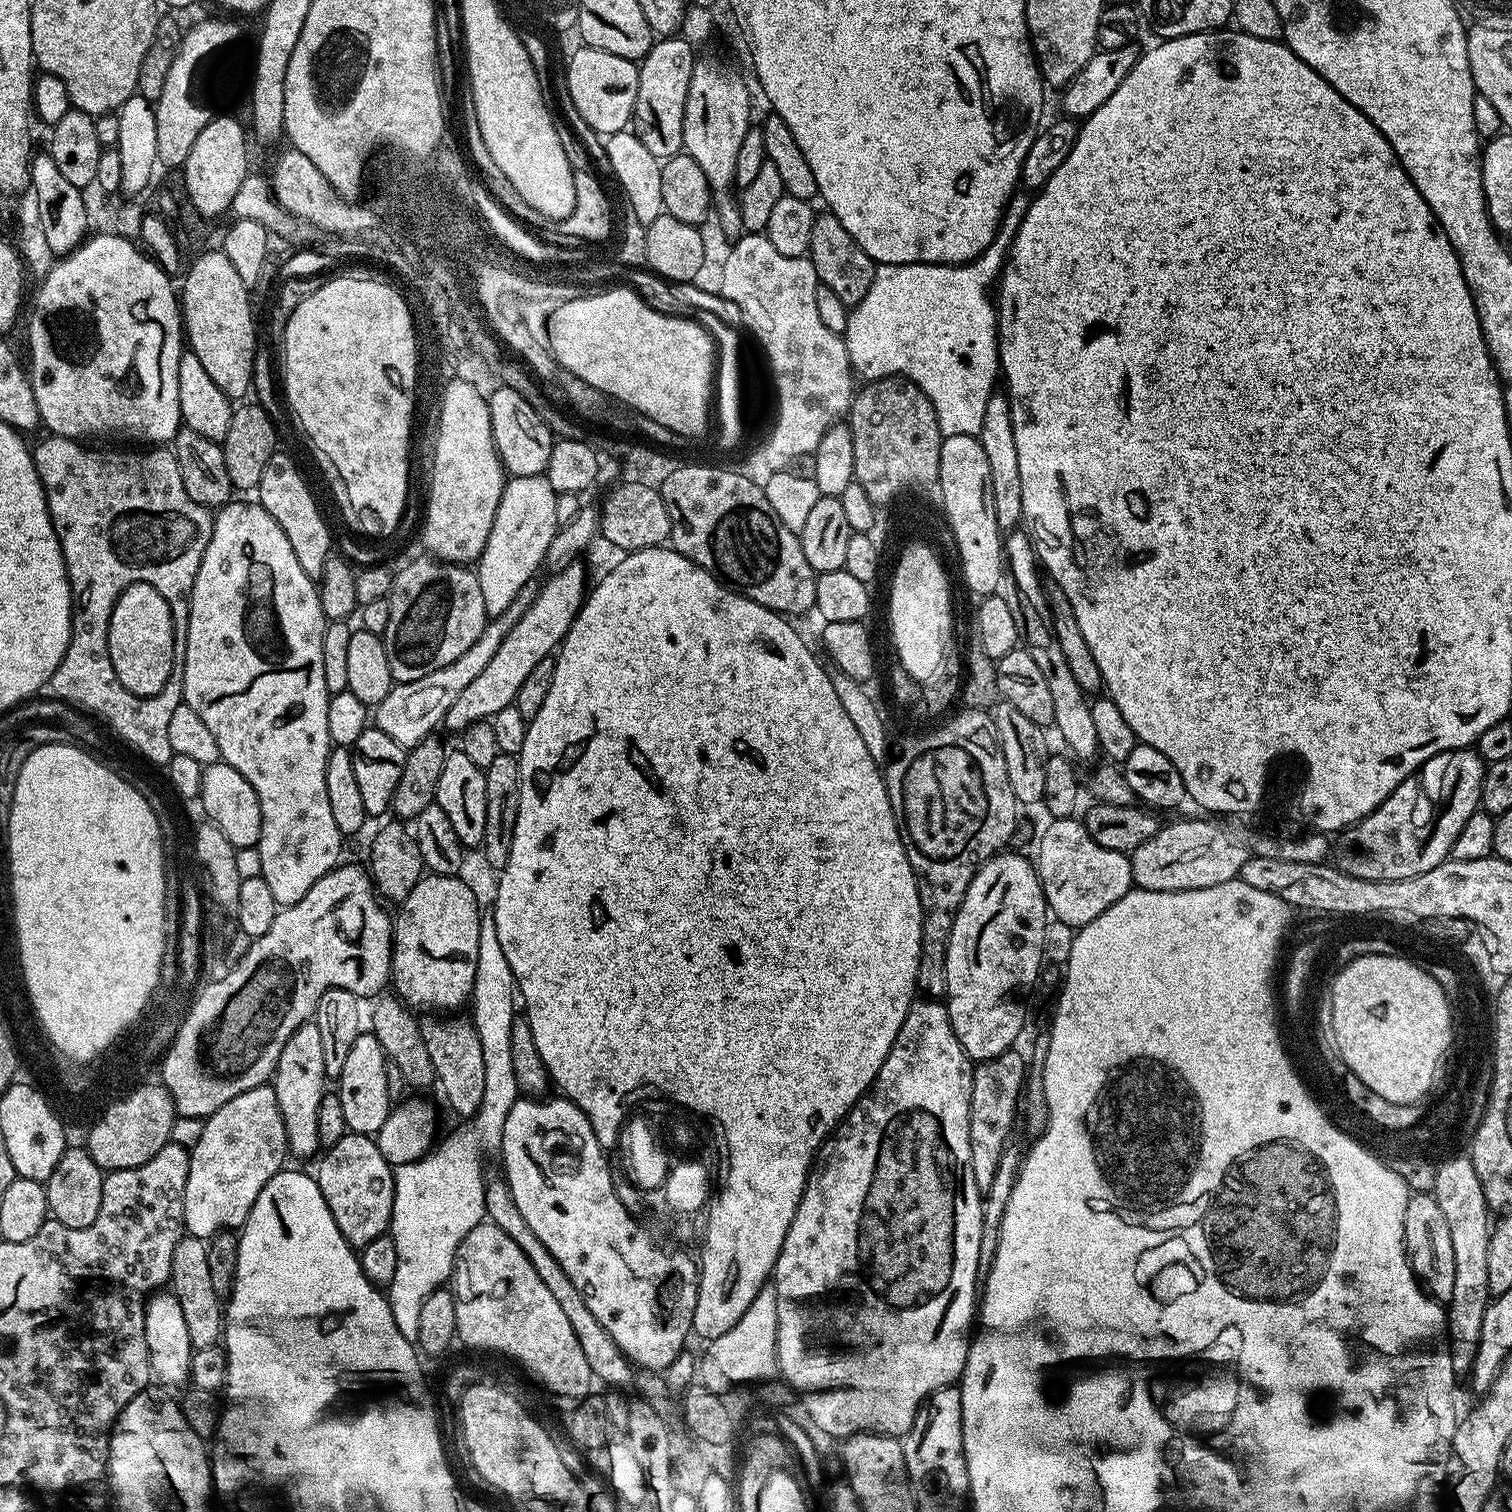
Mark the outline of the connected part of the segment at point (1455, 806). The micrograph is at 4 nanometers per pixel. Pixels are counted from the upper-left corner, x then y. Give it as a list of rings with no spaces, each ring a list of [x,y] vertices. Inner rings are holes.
[[[1472,746],[1451,748],[1449,752],[1440,752],[1430,758],[1418,773],[1424,801],[1412,812],[1411,783],[1398,785],[1396,791],[1384,799],[1382,811],[1370,813],[1366,819],[1343,829],[1342,834],[1335,837],[1335,867],[1363,880],[1405,880],[1434,870],[1434,866],[1449,859],[1454,838],[1458,838],[1470,814],[1480,808],[1485,767],[1479,751]],[[1383,820],[1384,833],[1380,836]]]

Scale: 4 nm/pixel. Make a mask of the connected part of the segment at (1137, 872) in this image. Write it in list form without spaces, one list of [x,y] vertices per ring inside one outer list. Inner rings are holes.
[[[1204,818],[1208,820],[1182,820],[1180,822],[1174,822],[1170,825],[1168,823],[1163,825],[1159,831],[1154,834],[1150,840],[1146,840],[1144,844],[1140,844],[1138,848],[1133,850],[1130,854],[1129,860],[1131,862],[1131,872],[1133,885],[1136,888],[1145,889],[1147,892],[1177,892],[1178,890],[1192,890],[1192,889],[1205,889],[1206,886],[1221,885],[1222,882],[1230,881],[1235,879],[1248,860],[1249,852],[1247,848],[1240,843],[1233,835],[1232,837],[1216,822],[1212,822],[1210,818]]]

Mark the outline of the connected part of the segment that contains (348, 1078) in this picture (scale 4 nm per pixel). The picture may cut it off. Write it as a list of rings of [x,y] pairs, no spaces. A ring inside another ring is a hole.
[[[361,1031],[358,1038],[354,1038],[354,1046],[350,1046],[350,1054],[342,1065],[342,1074],[338,1081],[338,1091],[342,1098],[342,1110],[346,1117],[346,1126],[349,1132],[357,1132],[363,1136],[372,1136],[380,1131],[382,1122],[386,1122],[388,1113],[394,1107],[394,1099],[388,1093],[388,1070],[390,1072],[389,1058],[371,1031]]]

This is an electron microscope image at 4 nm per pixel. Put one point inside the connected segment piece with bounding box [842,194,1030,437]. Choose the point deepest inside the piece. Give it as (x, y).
(934, 324)

